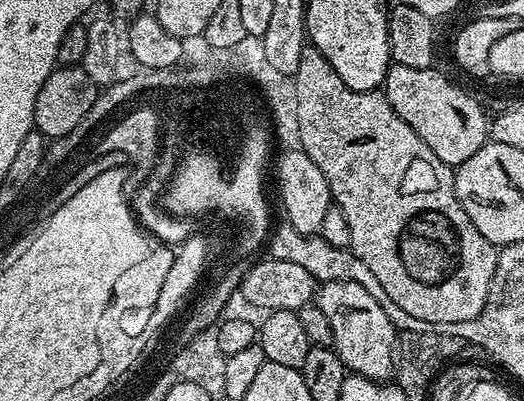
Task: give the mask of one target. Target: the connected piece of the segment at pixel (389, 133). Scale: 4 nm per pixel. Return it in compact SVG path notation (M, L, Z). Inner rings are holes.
M310 44L304 45L301 52L301 64L297 64L294 80L297 96L297 127L300 132L301 148L307 153L309 160L313 160L313 164L317 164L317 168L321 170L321 176L325 176L325 180L331 186L334 205L343 213L349 224L350 249L363 261L365 268L369 268L369 272L373 272L373 276L377 276L377 280L381 284L381 288L385 288L389 300L393 300L393 304L397 304L397 308L409 312L409 316L442 326L473 320L481 312L481 308L485 308L485 300L489 296L489 284L493 280L493 272L497 268L499 250L493 243L487 242L485 236L481 236L481 232L477 232L477 228L469 220L469 216L465 216L455 195L455 170L446 166L427 147L425 140L421 140L421 136L417 136L417 132L413 132L413 128L409 128L409 124L405 124L405 120L401 120L401 116L397 116L397 112L393 112L393 108L379 90L350 90L341 80L341 76L337 76L335 69L325 60L325 56L321 56L317 47Z

